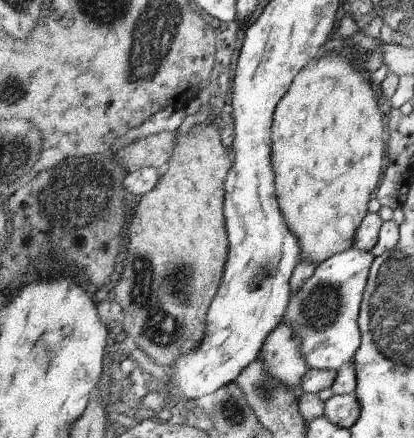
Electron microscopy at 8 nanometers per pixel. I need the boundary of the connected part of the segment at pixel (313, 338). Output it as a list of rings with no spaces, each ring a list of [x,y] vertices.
[[[350,247],[341,253],[330,256],[324,263],[320,263],[305,286],[289,300],[284,321],[290,323],[295,331],[303,338],[301,351],[310,364],[310,368],[340,370],[342,366],[351,363],[358,347],[361,346],[360,308],[364,298],[365,287],[368,284],[369,271],[375,256],[372,252]]]

